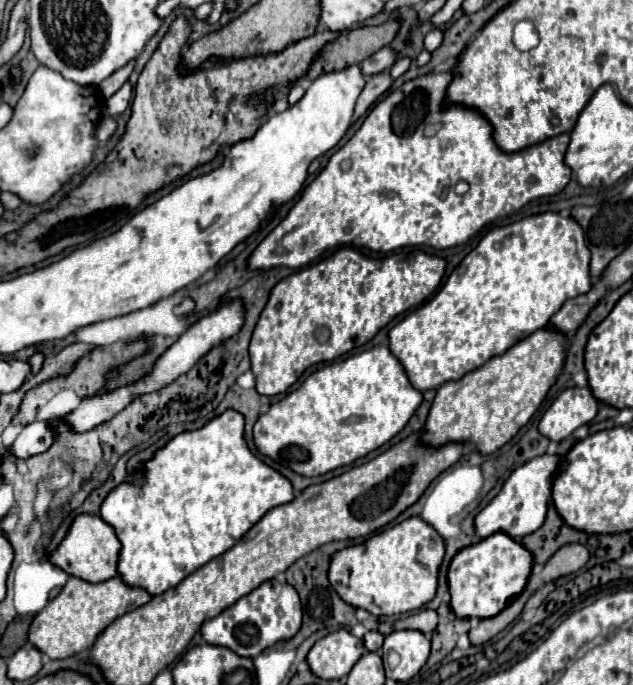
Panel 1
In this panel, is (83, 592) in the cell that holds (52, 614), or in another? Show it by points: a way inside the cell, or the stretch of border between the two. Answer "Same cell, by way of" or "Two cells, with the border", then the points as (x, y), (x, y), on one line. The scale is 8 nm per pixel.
Same cell, by way of (55, 605), (70, 602)

